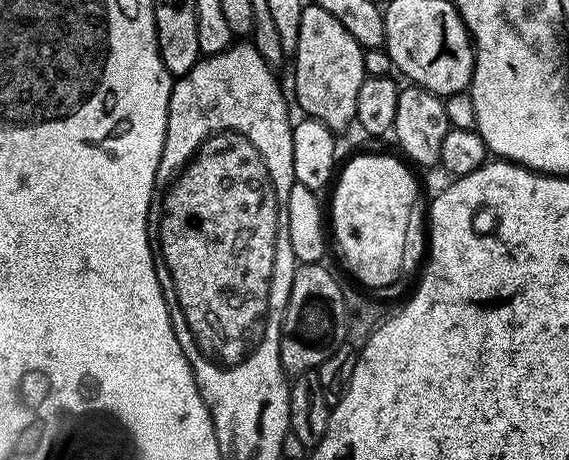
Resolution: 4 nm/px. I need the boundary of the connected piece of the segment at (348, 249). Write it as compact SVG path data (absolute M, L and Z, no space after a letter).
M364 153L354 158L345 169L343 166L339 170L331 190L330 233L335 248L336 245L340 248L345 267L372 289L384 289L395 283L408 245L412 208L416 205L416 177L396 157Z

